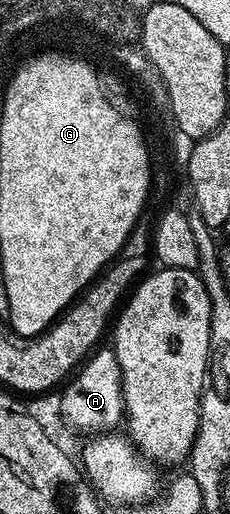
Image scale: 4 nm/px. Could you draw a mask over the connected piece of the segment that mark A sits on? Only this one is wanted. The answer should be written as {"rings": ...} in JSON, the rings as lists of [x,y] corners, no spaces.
{"rings":[[[110,348],[99,350],[97,349],[75,371],[74,377],[63,387],[63,390],[65,389],[64,395],[60,398],[60,410],[64,413],[65,420],[74,429],[81,430],[84,436],[95,436],[115,431],[119,427],[116,425],[119,422],[121,425],[124,418],[122,372],[118,368],[118,358]]]}

